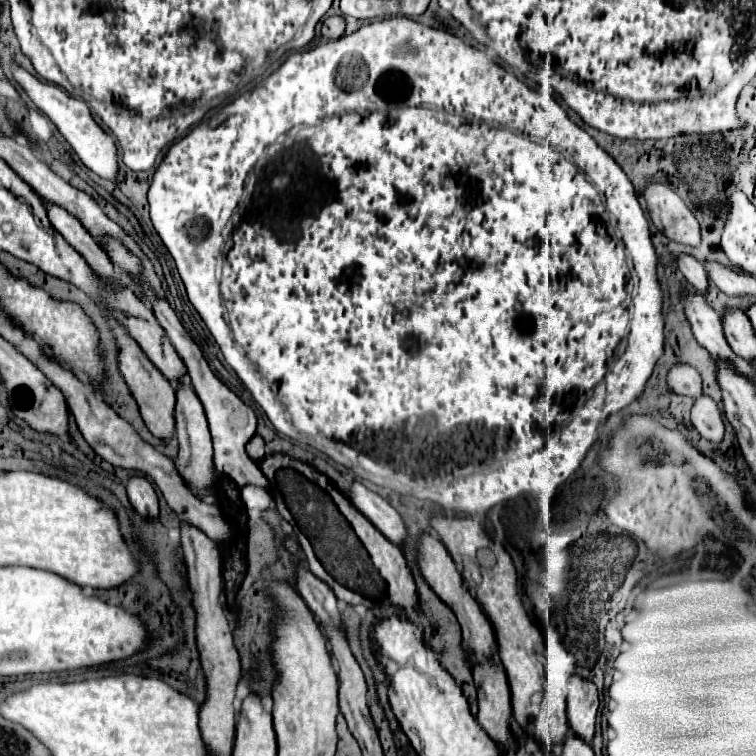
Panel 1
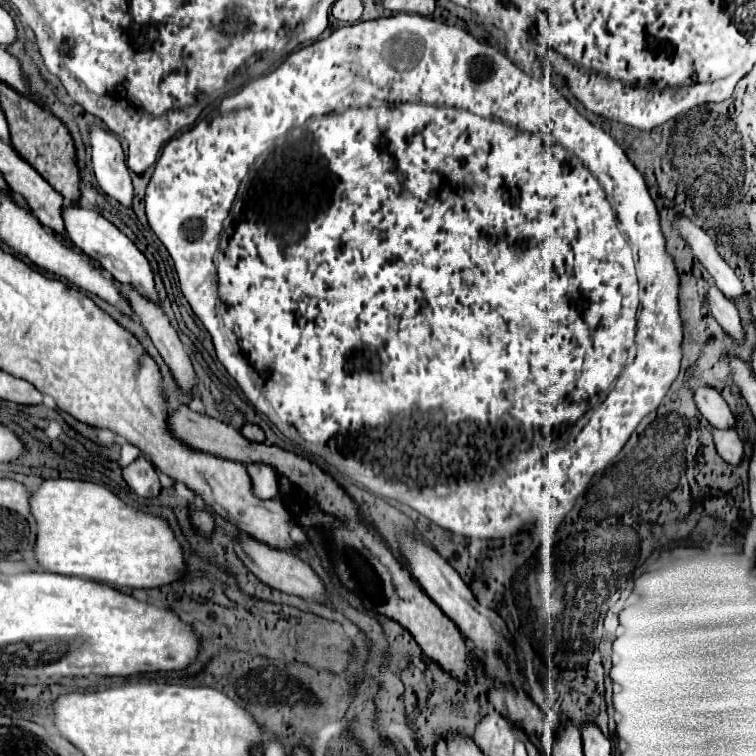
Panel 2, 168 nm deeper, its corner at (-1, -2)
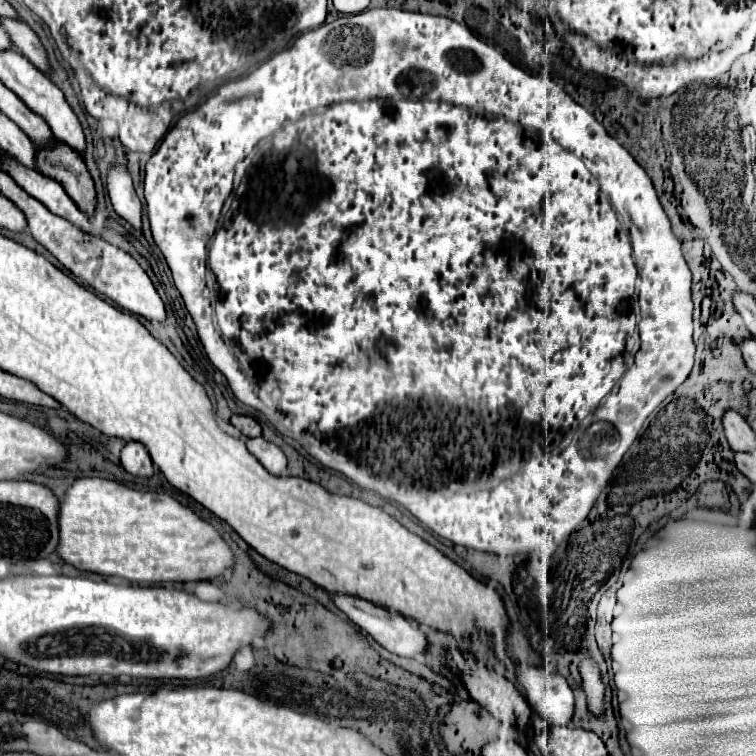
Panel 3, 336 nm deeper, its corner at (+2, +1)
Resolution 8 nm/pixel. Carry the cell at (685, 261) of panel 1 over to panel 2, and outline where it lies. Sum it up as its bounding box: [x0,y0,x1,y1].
[709,288,745,344]

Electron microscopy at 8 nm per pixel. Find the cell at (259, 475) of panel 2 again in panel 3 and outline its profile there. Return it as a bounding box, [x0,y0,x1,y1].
[246,437,286,477]

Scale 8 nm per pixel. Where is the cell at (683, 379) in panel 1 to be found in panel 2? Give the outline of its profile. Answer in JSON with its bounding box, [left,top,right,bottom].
[695,388,737,428]

